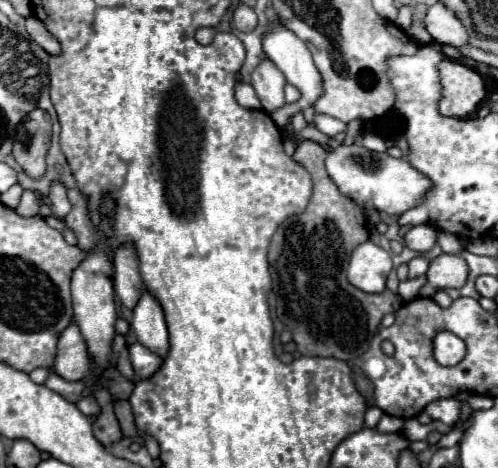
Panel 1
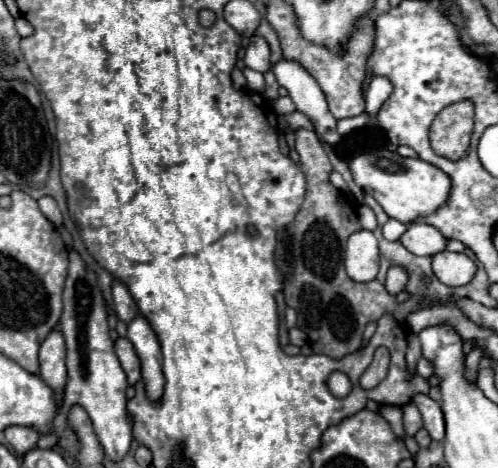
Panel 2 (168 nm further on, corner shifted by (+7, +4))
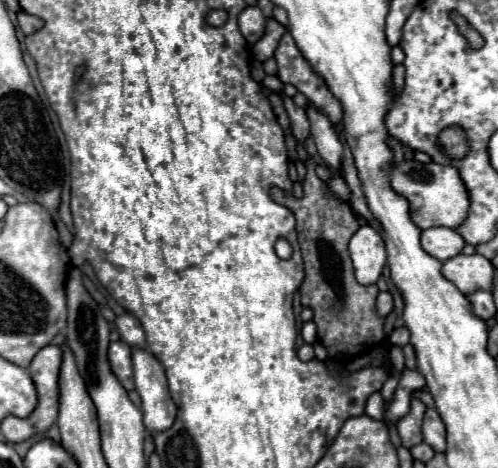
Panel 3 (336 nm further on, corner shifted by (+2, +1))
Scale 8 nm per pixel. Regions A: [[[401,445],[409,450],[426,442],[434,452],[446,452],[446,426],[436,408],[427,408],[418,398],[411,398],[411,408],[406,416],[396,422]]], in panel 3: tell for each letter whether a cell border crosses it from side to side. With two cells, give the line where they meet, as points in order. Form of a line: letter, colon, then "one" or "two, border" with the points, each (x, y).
A: two, border (427, 408), (424, 411), (421, 425), (423, 441)

